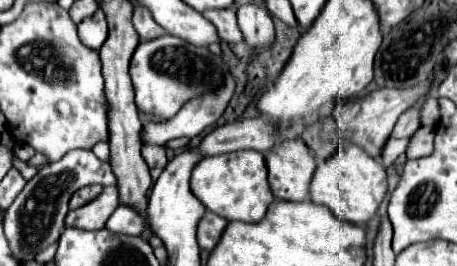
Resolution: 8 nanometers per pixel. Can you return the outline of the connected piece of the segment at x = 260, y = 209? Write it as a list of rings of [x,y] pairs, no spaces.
[[[253,149],[201,159],[191,171],[191,191],[207,211],[221,215],[227,221],[257,223],[265,217],[269,205],[275,201],[267,179],[265,155]]]

